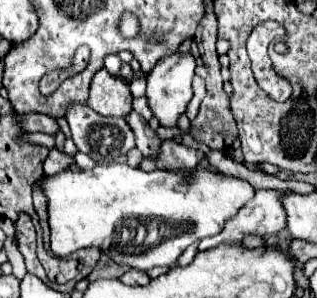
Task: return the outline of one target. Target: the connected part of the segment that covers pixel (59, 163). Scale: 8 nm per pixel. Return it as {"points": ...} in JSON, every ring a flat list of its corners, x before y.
{"points":[[57,148,50,149,48,157,43,165,44,174,47,176,53,176,74,163,72,157,68,156]]}

